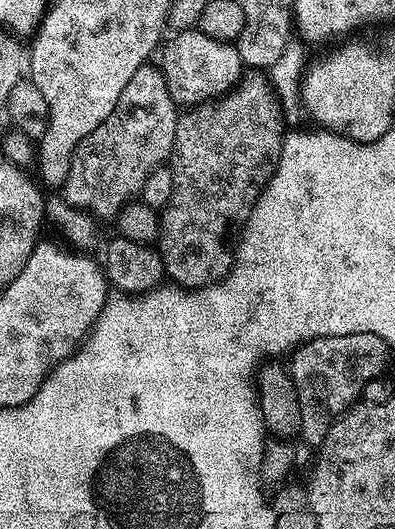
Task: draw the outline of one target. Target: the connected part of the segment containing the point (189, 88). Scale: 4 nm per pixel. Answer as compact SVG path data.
M181 30L173 35L177 36L170 35L160 49L159 67L167 90L178 106L206 104L209 100L233 91L240 83L243 65L232 43L216 40L199 30Z

